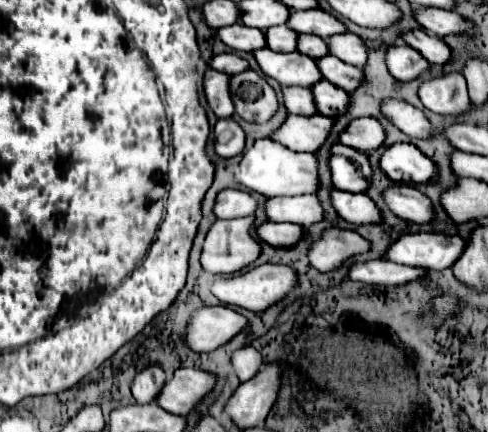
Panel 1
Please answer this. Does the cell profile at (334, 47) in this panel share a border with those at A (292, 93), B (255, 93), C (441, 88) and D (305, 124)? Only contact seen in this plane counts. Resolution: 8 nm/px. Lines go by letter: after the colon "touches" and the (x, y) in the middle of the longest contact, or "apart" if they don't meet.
A: apart
B: apart
C: apart
D: apart

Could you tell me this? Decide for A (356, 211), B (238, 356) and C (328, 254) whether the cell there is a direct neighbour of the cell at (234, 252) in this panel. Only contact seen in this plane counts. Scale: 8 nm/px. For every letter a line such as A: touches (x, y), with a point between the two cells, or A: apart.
A: apart
B: apart
C: apart

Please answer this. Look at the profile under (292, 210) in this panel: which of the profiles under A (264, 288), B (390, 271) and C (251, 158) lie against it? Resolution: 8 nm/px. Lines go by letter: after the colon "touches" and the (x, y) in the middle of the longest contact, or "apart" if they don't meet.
A: apart
B: apart
C: touches (291, 195)

